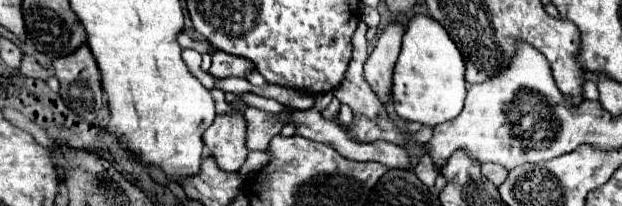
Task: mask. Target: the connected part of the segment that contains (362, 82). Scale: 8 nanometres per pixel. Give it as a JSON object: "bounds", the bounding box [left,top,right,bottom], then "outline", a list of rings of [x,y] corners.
{"bounds":[334,20,408,146],"outline":[[[360,20],[354,36],[352,36],[352,44],[354,44],[354,52],[352,52],[352,60],[348,66],[348,72],[340,84],[340,88],[334,88],[334,96],[342,102],[348,104],[354,112],[354,124],[352,124],[352,132],[360,142],[374,142],[374,140],[386,140],[386,142],[394,142],[400,146],[406,146],[408,140],[406,136],[398,130],[398,126],[392,122],[392,118],[388,116],[384,104],[378,100],[378,96],[374,94],[374,90],[370,90],[370,84],[364,78],[364,62],[368,58],[368,42],[366,42],[366,22]]]}

